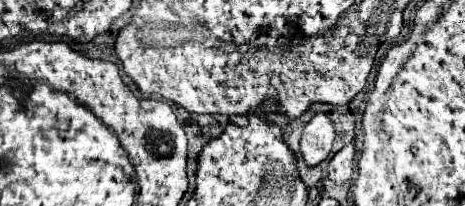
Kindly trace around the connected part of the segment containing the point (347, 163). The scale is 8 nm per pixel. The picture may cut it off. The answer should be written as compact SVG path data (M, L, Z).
M352 141L330 159L330 163L328 163L330 179L336 183L346 183L354 171L354 157L356 157L356 145Z

